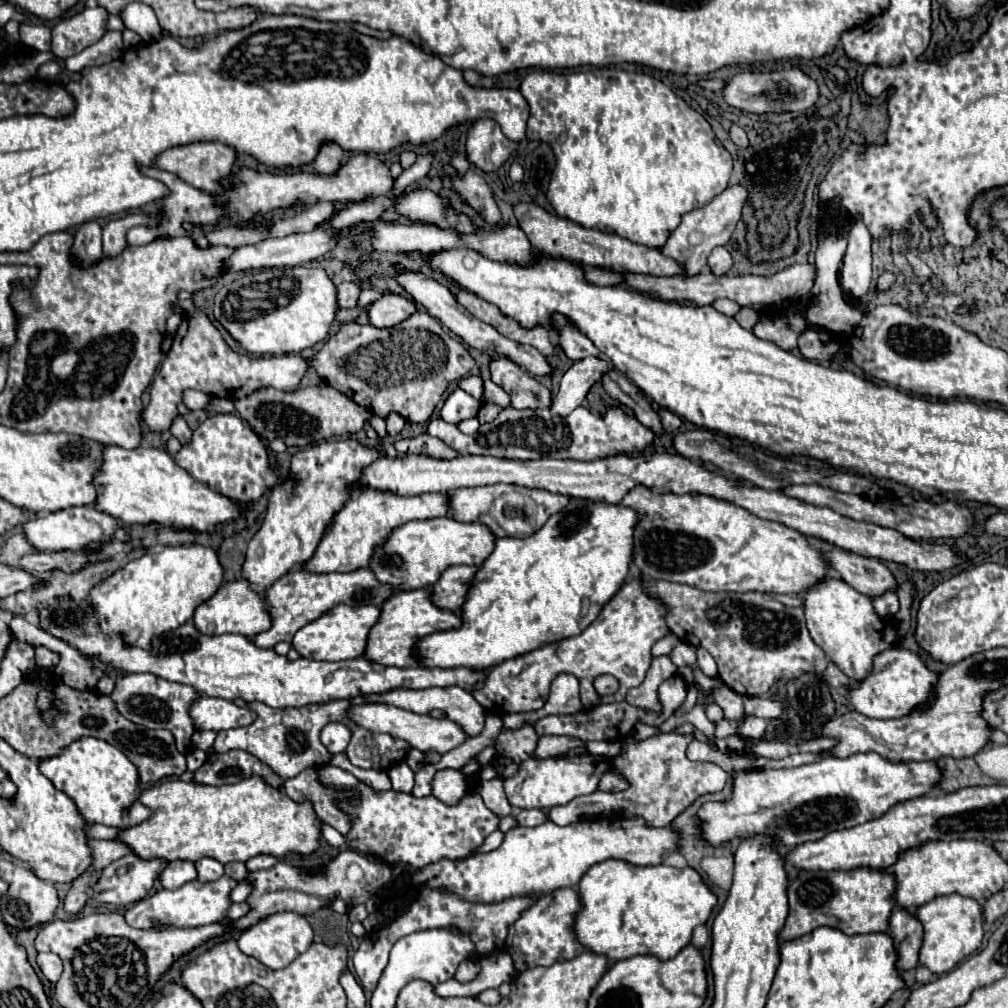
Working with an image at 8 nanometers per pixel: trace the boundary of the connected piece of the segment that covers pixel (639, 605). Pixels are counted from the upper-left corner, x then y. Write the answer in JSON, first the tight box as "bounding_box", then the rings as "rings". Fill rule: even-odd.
{"bounding_box":[472,566,670,716],"rings":[[[634,566],[628,574],[626,584],[602,608],[600,616],[586,630],[582,630],[578,636],[562,638],[558,642],[540,646],[530,654],[522,654],[494,666],[486,678],[484,688],[474,690],[472,694],[486,712],[498,716],[506,716],[510,712],[540,710],[546,704],[550,682],[556,678],[556,674],[570,672],[580,680],[580,700],[586,710],[592,710],[602,702],[622,702],[630,688],[644,682],[644,676],[650,668],[650,648],[670,632],[666,626],[666,614],[668,606],[660,598],[650,596],[644,590],[642,572]],[[600,674],[612,674],[620,680],[618,694],[596,700],[592,680]]]}

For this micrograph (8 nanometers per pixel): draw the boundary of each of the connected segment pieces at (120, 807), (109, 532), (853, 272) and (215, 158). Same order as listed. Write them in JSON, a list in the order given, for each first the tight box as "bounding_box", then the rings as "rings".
[{"bounding_box":[40,738,152,828],"rings":[[[82,738],[66,746],[56,758],[42,760],[40,772],[66,796],[70,796],[86,822],[106,824],[116,828],[132,828],[150,818],[152,810],[140,798],[138,768],[116,746],[98,738]]]},{"bounding_box":[24,506,126,550],"rings":[[[80,506],[80,508],[66,508],[56,514],[40,514],[34,520],[24,524],[24,534],[28,542],[36,548],[44,550],[84,550],[86,546],[100,542],[112,542],[116,530],[126,528],[116,518],[110,518],[110,514],[98,514],[92,506]]]},{"bounding_box":[842,218,872,300],"rings":[[[856,218],[850,226],[850,238],[848,248],[844,254],[844,266],[842,266],[842,286],[846,294],[854,300],[860,300],[870,290],[872,280],[872,254],[870,254],[872,238],[862,224],[860,218]]]},{"bounding_box":[154,142,236,192],"rings":[[[192,142],[192,144],[172,146],[172,148],[164,150],[162,154],[156,156],[154,164],[162,170],[178,174],[184,182],[192,184],[194,188],[200,188],[204,192],[216,192],[218,180],[230,176],[232,168],[234,168],[234,160],[236,160],[234,148],[230,148],[222,142]]]}]

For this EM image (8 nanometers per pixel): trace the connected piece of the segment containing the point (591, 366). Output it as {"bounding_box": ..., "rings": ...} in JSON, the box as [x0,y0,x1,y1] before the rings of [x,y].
{"bounding_box":[550,356,610,416],"rings":[[[588,356],[584,360],[574,362],[562,376],[562,384],[556,396],[552,396],[552,406],[550,410],[566,416],[574,408],[580,406],[584,396],[588,394],[590,386],[600,380],[600,376],[610,368],[608,362],[598,360],[594,356]]]}

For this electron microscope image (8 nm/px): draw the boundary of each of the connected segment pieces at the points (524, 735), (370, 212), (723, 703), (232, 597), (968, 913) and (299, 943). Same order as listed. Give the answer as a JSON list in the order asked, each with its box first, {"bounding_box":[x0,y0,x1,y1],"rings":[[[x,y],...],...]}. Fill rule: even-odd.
[{"bounding_box":[496,722,534,764],"rings":[[[526,722],[516,730],[502,728],[496,738],[496,750],[500,756],[520,764],[534,752],[534,726]]]},{"bounding_box":[332,198,392,230],"rings":[[[380,198],[380,200],[370,200],[370,202],[364,202],[364,204],[354,204],[354,206],[346,208],[342,214],[334,216],[332,226],[336,226],[338,230],[348,230],[348,228],[354,230],[354,224],[376,220],[384,210],[388,210],[390,204],[392,204],[390,198],[388,200]]]},{"bounding_box":[696,686,744,721],"rings":[[[728,686],[724,688],[718,688],[716,690],[716,694],[712,696],[712,698],[704,698],[704,694],[700,692],[698,694],[698,704],[696,704],[696,708],[704,708],[704,706],[708,706],[708,704],[718,704],[722,710],[724,710],[724,718],[728,718],[729,720],[740,721],[744,717],[744,708],[743,708],[743,696],[730,690]]]},{"bounding_box":[194,580,272,638],"rings":[[[234,580],[226,582],[214,598],[210,598],[206,604],[202,604],[196,610],[194,626],[208,636],[218,636],[218,634],[242,634],[246,638],[254,638],[256,634],[268,630],[272,626],[272,614],[270,614],[270,604],[266,602],[266,594],[260,590],[254,590],[250,582],[246,580]]]},{"bounding_box":[916,894,984,974],"rings":[[[960,894],[938,896],[932,902],[916,910],[918,920],[924,924],[924,944],[920,950],[920,964],[932,970],[934,974],[946,974],[966,956],[976,952],[982,946],[984,938],[984,914],[982,904],[974,898]]]},{"bounding_box":[238,912,314,970],"rings":[[[278,912],[278,914],[272,914],[270,918],[260,920],[258,924],[250,926],[238,938],[238,946],[246,956],[256,958],[258,962],[262,962],[264,966],[268,966],[272,970],[280,970],[280,968],[286,968],[298,954],[302,954],[310,948],[312,936],[314,936],[312,926],[306,920],[306,916],[294,914],[294,912]]]}]

